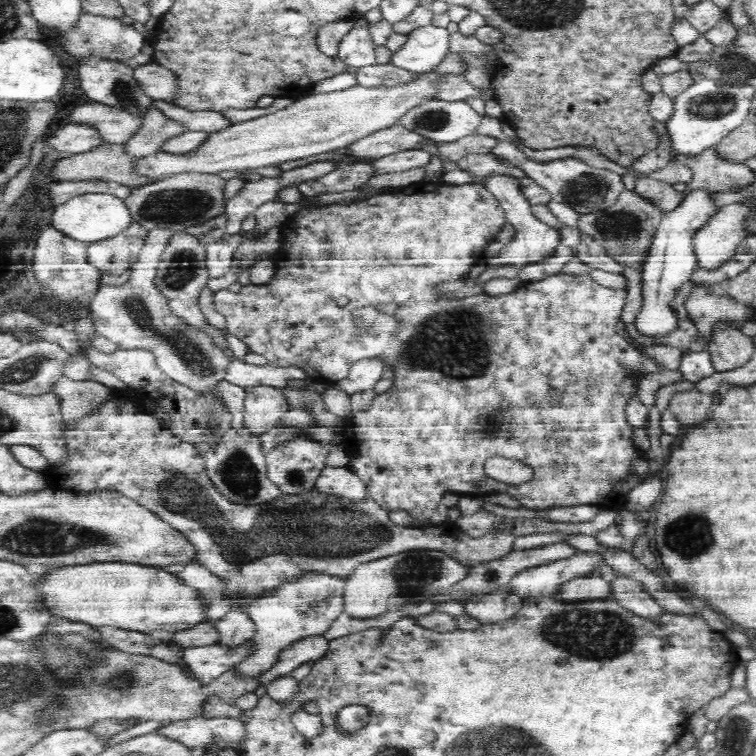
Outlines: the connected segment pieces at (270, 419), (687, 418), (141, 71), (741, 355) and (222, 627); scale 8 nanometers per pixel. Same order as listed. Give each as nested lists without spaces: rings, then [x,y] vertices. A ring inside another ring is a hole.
[[[252,385],[244,387],[244,417],[254,433],[262,434],[292,410],[290,399],[282,388],[274,385]]]
[[[690,389],[684,392],[673,392],[668,397],[667,409],[684,426],[691,422],[700,422],[706,418],[708,408],[712,408],[711,394]]]
[[[150,62],[136,68],[133,75],[144,96],[171,102],[175,91],[175,74],[171,70]]]
[[[730,319],[717,320],[710,329],[706,354],[718,373],[742,368],[752,356],[752,339]]]
[[[228,608],[227,614],[214,622],[221,635],[219,641],[231,646],[246,642],[254,637],[257,631],[257,625],[247,608]]]

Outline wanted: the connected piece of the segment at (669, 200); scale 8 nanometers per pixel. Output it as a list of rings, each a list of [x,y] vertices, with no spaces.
[[[651,177],[637,178],[635,193],[640,198],[652,203],[660,212],[670,212],[682,202],[683,192],[676,190],[672,184]]]

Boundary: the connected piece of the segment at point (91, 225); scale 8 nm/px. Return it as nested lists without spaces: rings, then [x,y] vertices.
[[[85,193],[66,200],[64,204],[57,205],[51,227],[72,240],[92,244],[98,241],[114,238],[124,232],[133,223],[133,212],[130,211],[126,201],[117,198],[114,194]]]

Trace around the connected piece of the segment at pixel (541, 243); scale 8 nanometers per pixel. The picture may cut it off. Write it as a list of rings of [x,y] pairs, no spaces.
[[[498,174],[498,176],[492,176],[492,179],[488,180],[484,186],[499,201],[501,208],[506,213],[507,222],[516,229],[514,240],[508,246],[504,246],[504,250],[502,250],[502,254],[498,258],[487,257],[485,262],[486,269],[496,270],[496,268],[500,268],[505,264],[520,266],[534,264],[542,262],[542,260],[548,261],[548,258],[554,258],[558,254],[558,248],[562,246],[562,234],[560,234],[558,229],[545,225],[533,215],[530,204],[515,186],[513,177]]]

